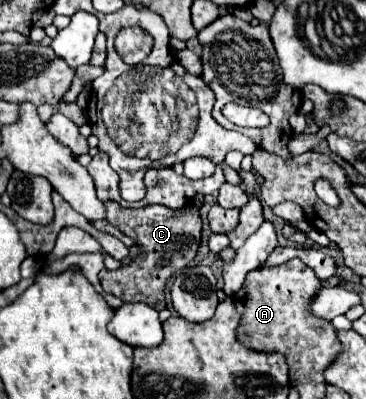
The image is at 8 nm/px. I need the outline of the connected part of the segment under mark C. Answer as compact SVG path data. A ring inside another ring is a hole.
M106 202L106 220L124 232L128 238L136 240L142 250L142 256L134 260L130 266L122 266L114 272L100 272L100 284L106 292L122 298L124 302L144 302L154 310L164 310L164 286L166 280L180 268L184 268L200 246L200 214L194 208L184 208L182 214L172 212L166 206L144 206L144 208L122 208L116 202Z

